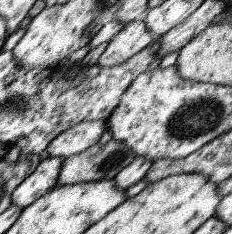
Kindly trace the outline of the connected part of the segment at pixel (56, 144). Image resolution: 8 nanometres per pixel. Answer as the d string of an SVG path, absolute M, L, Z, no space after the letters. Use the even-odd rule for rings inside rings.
M104 121L80 122L80 124L76 124L73 128L55 137L47 148L48 154L50 157L62 159L80 154L95 146L107 130L107 124Z

